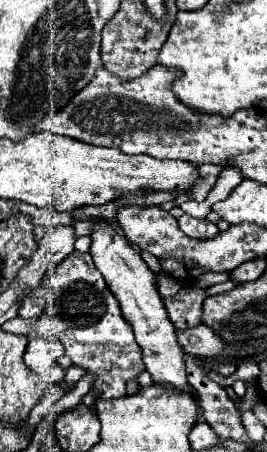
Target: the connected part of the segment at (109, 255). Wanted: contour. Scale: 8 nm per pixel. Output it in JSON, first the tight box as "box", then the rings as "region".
{"box":[91,219,191,391],"region":[[[99,219],[91,229],[91,257],[95,267],[105,277],[109,289],[117,297],[123,317],[135,331],[135,339],[143,351],[143,363],[145,369],[151,373],[151,379],[155,383],[171,383],[177,389],[191,391],[191,385],[187,383],[185,373],[185,361],[183,351],[179,351],[179,345],[175,343],[175,327],[167,319],[167,311],[163,307],[163,299],[155,289],[155,275],[147,267],[147,263],[139,257],[137,251],[129,247],[129,241],[111,227],[111,221]]]}

